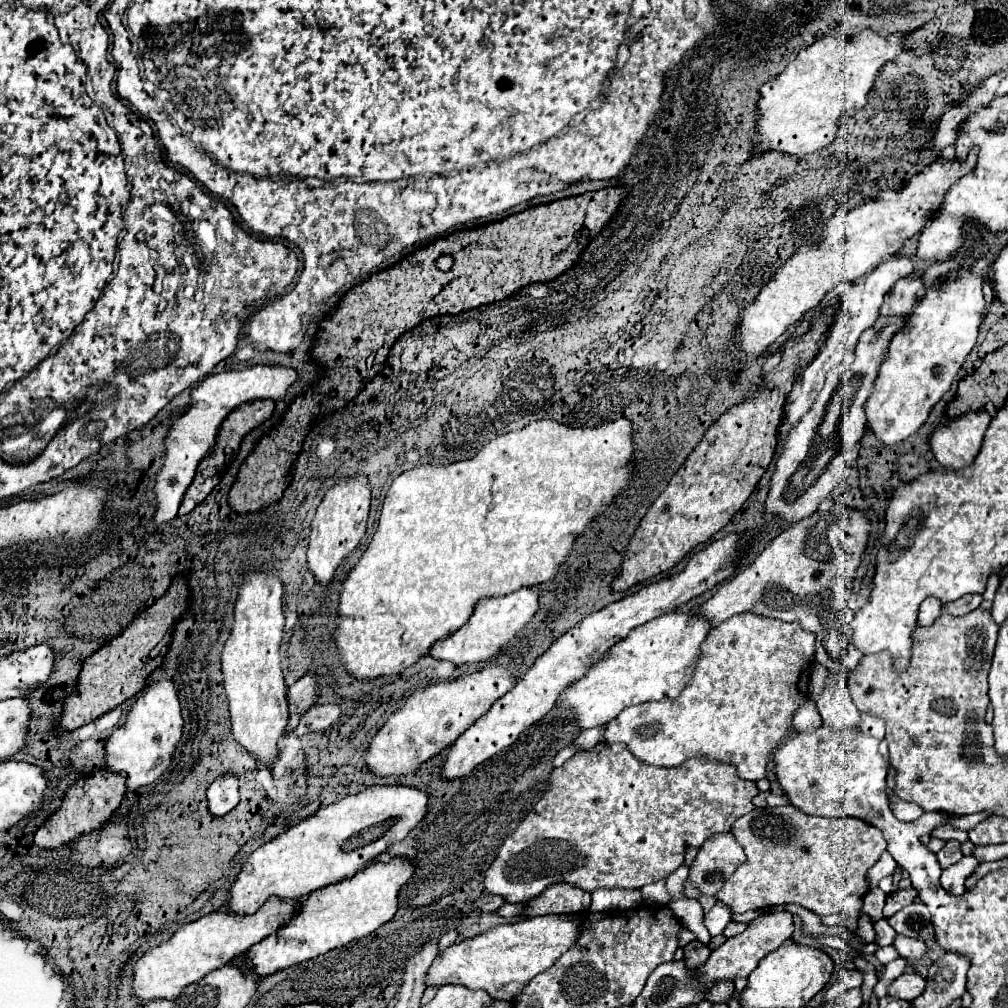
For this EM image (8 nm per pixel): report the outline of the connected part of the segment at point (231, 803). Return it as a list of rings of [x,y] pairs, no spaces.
[[[231,772],[221,774],[213,780],[213,784],[207,788],[207,800],[209,800],[209,812],[213,816],[223,816],[229,810],[233,810],[239,804],[239,778]]]

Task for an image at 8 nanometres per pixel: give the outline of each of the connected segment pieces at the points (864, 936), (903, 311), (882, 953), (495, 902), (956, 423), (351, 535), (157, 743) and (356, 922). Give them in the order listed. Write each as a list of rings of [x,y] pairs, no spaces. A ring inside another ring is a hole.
[[[860,912],[859,915],[859,928],[855,935],[859,938],[859,940],[865,942],[866,944],[874,942],[875,939],[873,922],[868,915],[862,912]]]
[[[915,278],[915,280],[899,280],[889,294],[885,296],[885,302],[881,306],[881,316],[889,318],[889,316],[897,316],[897,318],[905,318],[911,314],[911,308],[915,306],[917,294],[923,294],[923,280]]]
[[[885,946],[885,948],[879,948],[879,950],[875,952],[875,956],[879,958],[881,964],[889,964],[891,960],[895,960],[895,958],[899,956],[899,952],[897,952],[895,946]]]
[[[485,896],[481,900],[475,900],[475,908],[485,910],[485,912],[497,912],[505,904],[503,896]]]
[[[971,412],[957,420],[945,422],[929,438],[935,460],[945,470],[961,470],[969,466],[981,450],[985,432],[991,424],[989,412]]]
[[[349,478],[349,480],[339,480],[339,484],[335,484],[325,494],[321,506],[317,508],[315,518],[311,522],[307,560],[309,560],[309,570],[323,588],[329,588],[337,566],[347,558],[349,552],[353,552],[359,546],[367,530],[369,504],[371,504],[371,488],[367,478]]]
[[[171,680],[153,682],[143,696],[133,704],[125,724],[115,730],[105,744],[107,766],[113,772],[127,774],[127,788],[131,792],[155,784],[169,770],[173,760],[173,744],[177,744],[177,726],[185,726],[175,684]]]
[[[395,856],[389,862],[377,860],[365,866],[353,878],[311,892],[305,896],[299,914],[295,920],[291,920],[291,924],[251,946],[245,956],[249,958],[251,966],[257,968],[259,976],[267,976],[371,934],[395,916],[399,890],[413,878],[415,870],[417,864],[413,860]]]

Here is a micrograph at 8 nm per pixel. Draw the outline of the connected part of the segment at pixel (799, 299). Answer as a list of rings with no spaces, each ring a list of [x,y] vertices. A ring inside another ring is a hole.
[[[975,148],[969,152],[965,162],[939,158],[923,172],[915,174],[899,192],[885,190],[877,196],[877,200],[867,202],[847,214],[837,210],[823,228],[823,240],[817,246],[799,248],[799,252],[795,252],[785,266],[777,270],[777,276],[759,292],[757,300],[743,308],[739,326],[741,348],[751,354],[765,352],[789,326],[799,322],[803,314],[815,308],[837,284],[855,282],[863,274],[871,272],[877,264],[887,260],[893,250],[903,246],[907,238],[927,226],[931,212],[941,208],[949,188],[967,176],[975,168],[975,162]]]

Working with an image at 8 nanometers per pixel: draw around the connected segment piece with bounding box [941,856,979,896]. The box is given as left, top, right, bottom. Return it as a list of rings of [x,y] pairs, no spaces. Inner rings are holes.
[[[965,856],[961,862],[949,866],[947,870],[943,870],[941,874],[941,886],[949,892],[949,894],[963,894],[965,892],[965,878],[967,872],[971,872],[971,868],[975,868],[975,864],[979,864],[979,860],[975,856]]]

